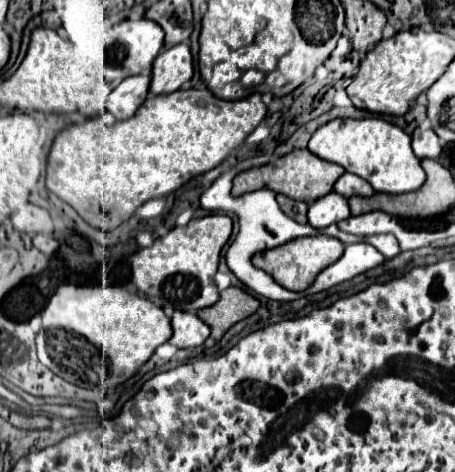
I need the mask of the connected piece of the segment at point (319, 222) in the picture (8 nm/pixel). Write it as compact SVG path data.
M329 192L323 198L315 200L309 206L309 224L315 228L325 228L329 224L337 224L343 218L349 218L349 204L347 198L343 198L337 192Z

